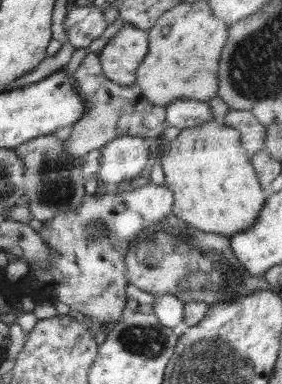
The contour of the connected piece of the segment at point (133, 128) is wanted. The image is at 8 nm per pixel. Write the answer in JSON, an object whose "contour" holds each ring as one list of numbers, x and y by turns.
{"contour":[[88,52,86,54,73,74,73,78,81,97,87,100,86,113,63,136,65,153,75,156,73,164,82,163,90,150,101,149,107,142,119,136,138,135,154,138,169,127,166,122,165,108,146,103,144,92,136,83,130,86,119,85,103,75,97,53]]}

